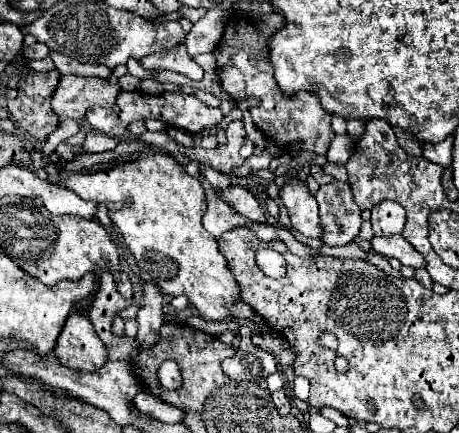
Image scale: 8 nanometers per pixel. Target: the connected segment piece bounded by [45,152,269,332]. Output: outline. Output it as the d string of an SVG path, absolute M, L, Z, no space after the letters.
M153 152L139 160L97 172L73 172L45 166L45 176L59 186L75 190L83 200L119 206L109 212L111 222L121 230L139 270L147 272L165 294L189 296L189 302L205 320L227 320L235 316L253 320L263 332L269 332L269 326L253 308L239 300L233 304L239 294L237 282L229 276L229 270L225 270L225 258L219 254L215 238L201 224L207 212L207 194L199 180L191 178L173 156Z

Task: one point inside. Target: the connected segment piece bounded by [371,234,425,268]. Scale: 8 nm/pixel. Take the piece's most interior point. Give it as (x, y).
(395, 246)

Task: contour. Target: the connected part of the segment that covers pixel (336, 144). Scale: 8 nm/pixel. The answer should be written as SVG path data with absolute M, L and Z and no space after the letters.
M335 134L331 148L327 150L327 158L329 162L347 162L349 156L353 154L353 140L349 138L349 134Z

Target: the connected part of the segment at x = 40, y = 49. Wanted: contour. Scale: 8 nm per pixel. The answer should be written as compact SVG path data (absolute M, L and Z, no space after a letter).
M37 42L37 44L25 48L25 56L27 56L29 60L41 60L41 58L47 58L49 52L51 52L51 48L45 46L45 44L41 44L41 42Z

